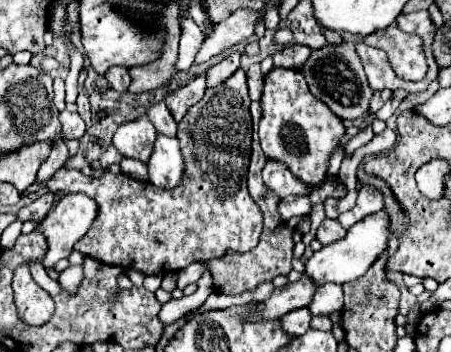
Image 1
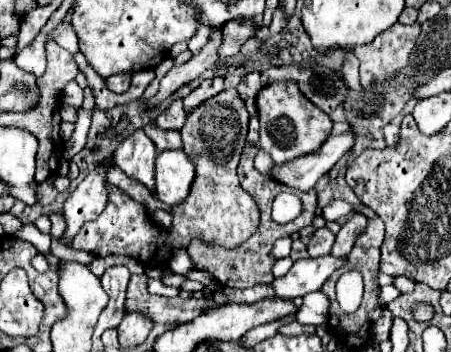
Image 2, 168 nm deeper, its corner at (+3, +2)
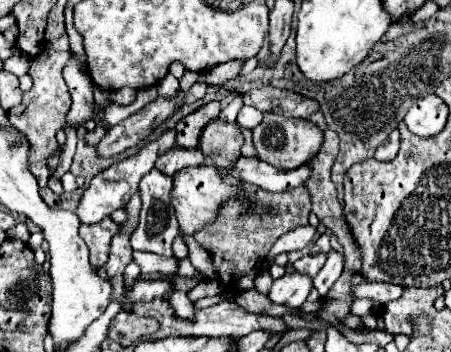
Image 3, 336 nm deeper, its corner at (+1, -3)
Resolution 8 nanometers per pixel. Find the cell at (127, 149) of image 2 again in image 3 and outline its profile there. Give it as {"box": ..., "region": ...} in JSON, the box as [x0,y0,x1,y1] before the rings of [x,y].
{"box":[132,168,178,258],"region":[[[156,168],[140,180],[142,212],[140,212],[138,228],[132,234],[132,248],[134,250],[152,252],[152,254],[158,254],[158,256],[164,256],[164,258],[172,256],[172,242],[178,236],[178,222],[176,222],[176,216],[174,216],[174,208],[170,204],[170,188],[172,188],[170,176],[164,176]]]}

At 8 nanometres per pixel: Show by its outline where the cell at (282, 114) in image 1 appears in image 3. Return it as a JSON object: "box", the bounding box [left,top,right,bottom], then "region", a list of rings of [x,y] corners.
{"box":[252,114,322,170],"region":[[[266,114],[264,120],[256,128],[252,128],[252,142],[256,148],[258,160],[264,160],[274,168],[294,170],[316,156],[322,144],[322,130],[304,118],[284,118],[284,116]]]}

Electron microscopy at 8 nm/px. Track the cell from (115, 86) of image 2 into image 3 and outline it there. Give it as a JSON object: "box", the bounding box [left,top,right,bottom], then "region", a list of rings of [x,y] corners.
{"box":[110,88,136,106],"region":[[[132,88],[116,90],[116,92],[112,92],[112,94],[110,94],[110,100],[112,100],[112,102],[116,102],[116,104],[122,104],[122,106],[132,104],[132,102],[136,100],[136,90],[132,90]]]}

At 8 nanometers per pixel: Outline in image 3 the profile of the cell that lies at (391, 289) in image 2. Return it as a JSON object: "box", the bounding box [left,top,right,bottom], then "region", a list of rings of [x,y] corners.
{"box":[350,300,382,316],"region":[[[354,300],[352,306],[350,306],[350,314],[356,314],[356,316],[364,316],[364,314],[376,314],[382,306],[374,300]]]}

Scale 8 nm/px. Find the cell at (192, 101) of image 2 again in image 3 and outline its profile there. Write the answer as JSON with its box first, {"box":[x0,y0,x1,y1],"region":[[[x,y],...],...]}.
{"box":[176,102,220,150],"region":[[[208,102],[202,108],[198,108],[196,112],[182,118],[176,124],[176,146],[186,148],[186,150],[198,148],[202,128],[206,124],[210,124],[210,120],[216,120],[218,112],[220,112],[220,104],[218,102]]]}

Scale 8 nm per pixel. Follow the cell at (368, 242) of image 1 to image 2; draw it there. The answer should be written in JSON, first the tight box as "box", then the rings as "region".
{"box":[272,255,348,299],"region":[[[324,255],[316,259],[314,257],[298,259],[284,277],[272,281],[272,287],[276,295],[284,299],[304,297],[310,291],[318,291],[332,277],[334,271],[344,267],[346,261],[348,261],[346,257],[336,259],[334,255]]]}

